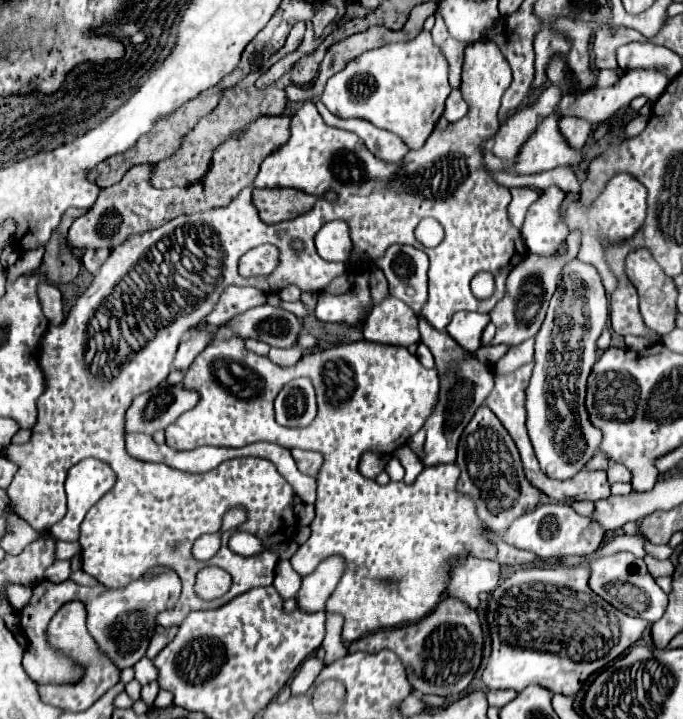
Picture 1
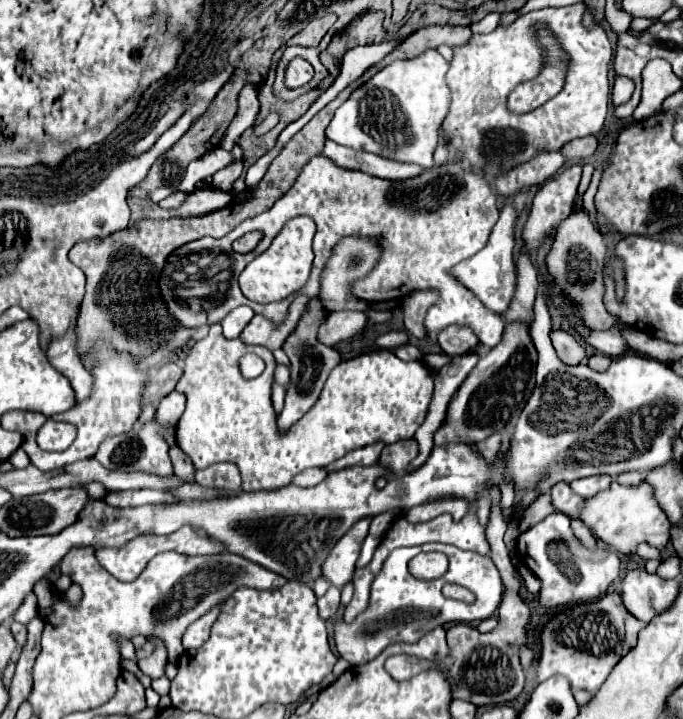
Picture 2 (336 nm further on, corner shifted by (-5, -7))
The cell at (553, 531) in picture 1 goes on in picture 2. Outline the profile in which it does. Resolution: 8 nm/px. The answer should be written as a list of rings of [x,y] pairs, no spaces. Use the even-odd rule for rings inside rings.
[[[555,511],[545,521],[519,535],[519,561],[541,579],[539,601],[547,609],[571,603],[585,603],[603,595],[619,577],[621,561],[613,549],[587,549],[571,531],[569,517]]]

